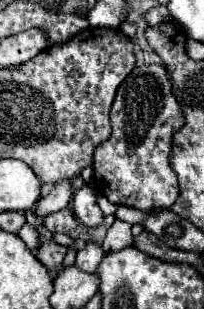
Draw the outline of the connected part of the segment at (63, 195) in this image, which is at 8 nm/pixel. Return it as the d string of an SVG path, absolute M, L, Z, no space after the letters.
M64 179L62 183L56 183L56 187L54 187L54 191L50 195L42 197L40 203L36 203L34 215L38 217L40 223L44 223L46 215L52 215L52 213L68 207L70 199L72 199L72 187L70 187L70 181Z

